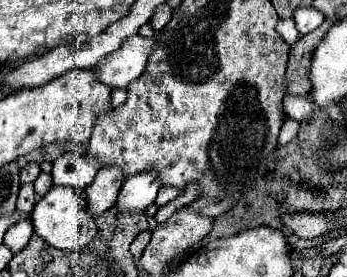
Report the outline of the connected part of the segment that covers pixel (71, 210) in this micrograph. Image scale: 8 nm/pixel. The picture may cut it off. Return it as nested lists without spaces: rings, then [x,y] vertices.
[[[51,187],[43,199],[37,201],[31,223],[35,233],[47,243],[53,245],[55,249],[67,249],[67,251],[81,251],[95,235],[97,235],[97,225],[93,217],[85,209],[85,197],[81,195],[79,189],[71,187]]]

